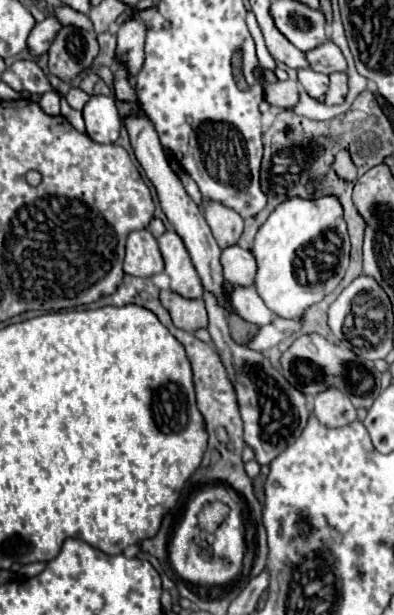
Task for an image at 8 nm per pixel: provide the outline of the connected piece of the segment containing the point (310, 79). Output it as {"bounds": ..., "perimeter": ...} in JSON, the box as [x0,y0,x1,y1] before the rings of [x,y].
{"bounds":[298,70,328,98],"perimeter":[[[298,70],[298,82],[310,98],[322,98],[328,88],[328,76],[314,70]]]}

